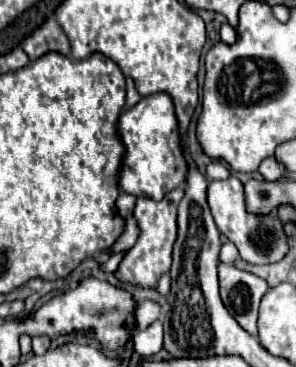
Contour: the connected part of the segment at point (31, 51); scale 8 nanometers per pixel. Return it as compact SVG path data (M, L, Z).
M49 17L43 21L41 27L37 27L31 35L27 35L21 43L23 51L29 55L31 61L39 59L41 55L49 53L49 51L57 51L63 55L69 55L69 39L63 33L63 29L59 27L59 23L55 21L55 17Z

